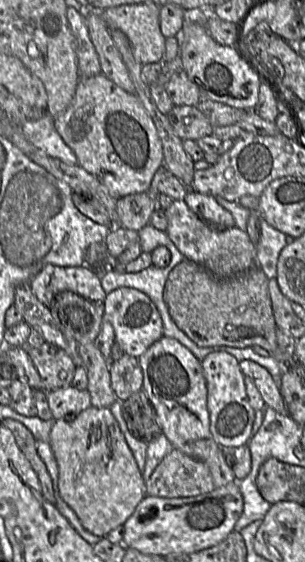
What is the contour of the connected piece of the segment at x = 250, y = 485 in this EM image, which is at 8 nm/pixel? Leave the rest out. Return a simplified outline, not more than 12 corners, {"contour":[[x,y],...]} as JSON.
{"contour":[[253,464],[237,480],[243,512],[234,526],[238,533],[262,520],[271,504],[259,492]]}

